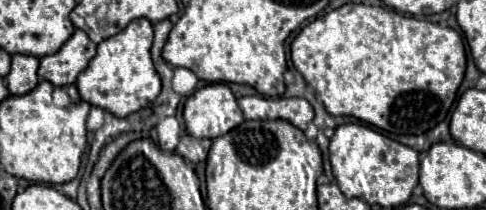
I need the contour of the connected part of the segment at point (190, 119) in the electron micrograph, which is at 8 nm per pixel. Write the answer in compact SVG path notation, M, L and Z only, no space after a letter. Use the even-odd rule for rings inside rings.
M225 83L197 89L183 105L185 127L193 137L215 139L243 123L243 113L235 95Z

